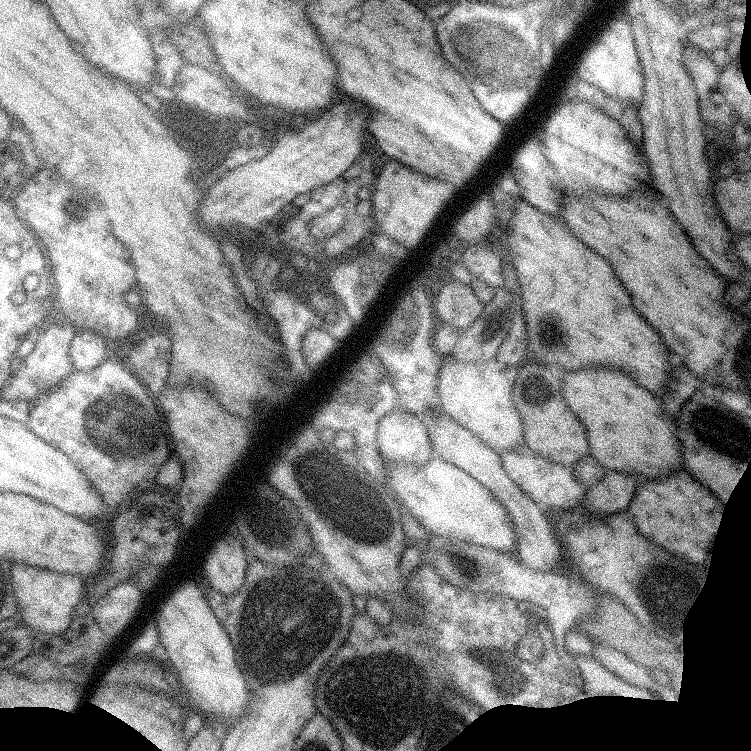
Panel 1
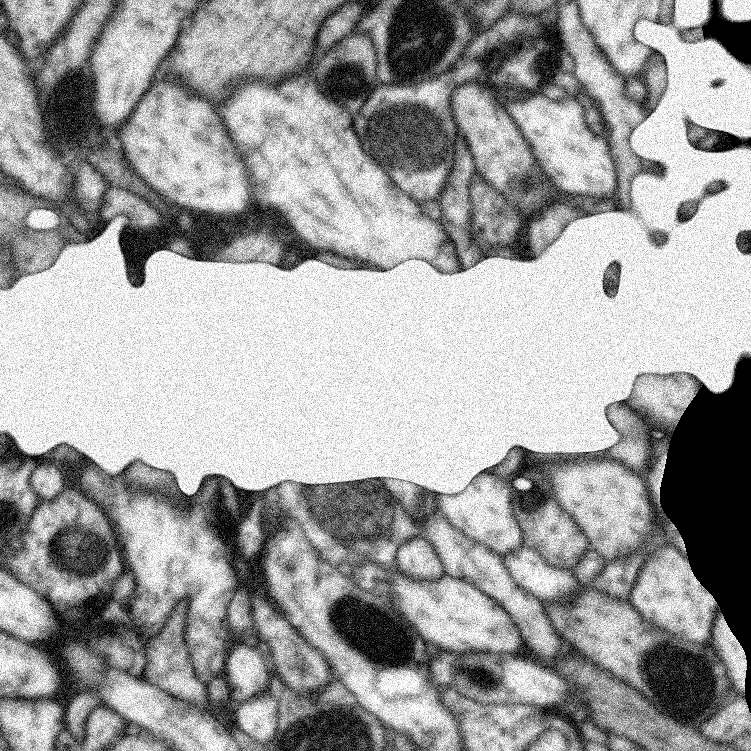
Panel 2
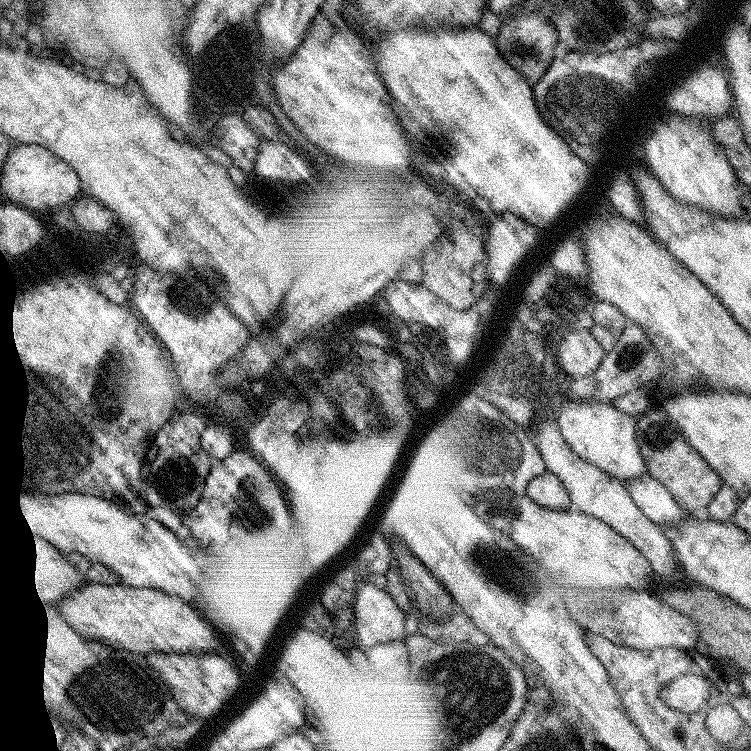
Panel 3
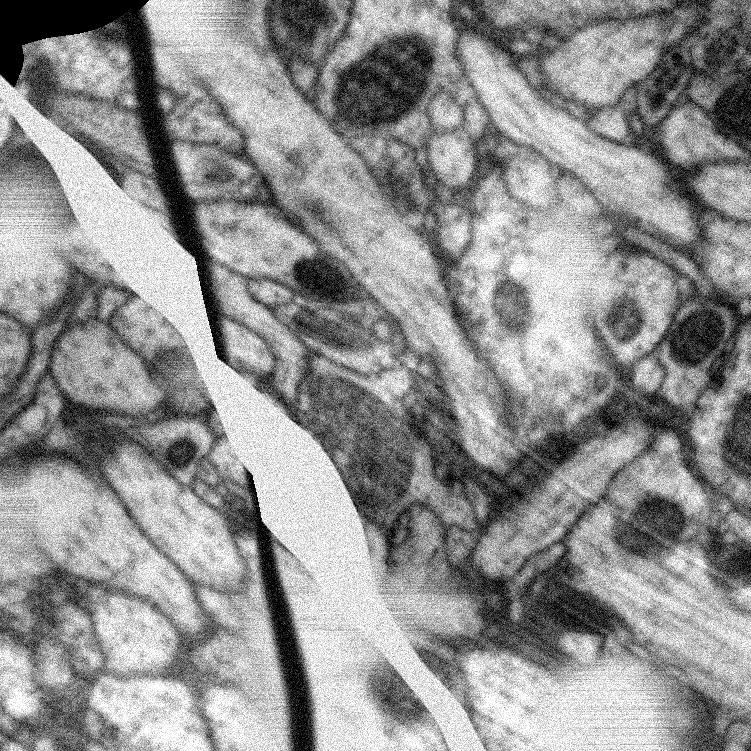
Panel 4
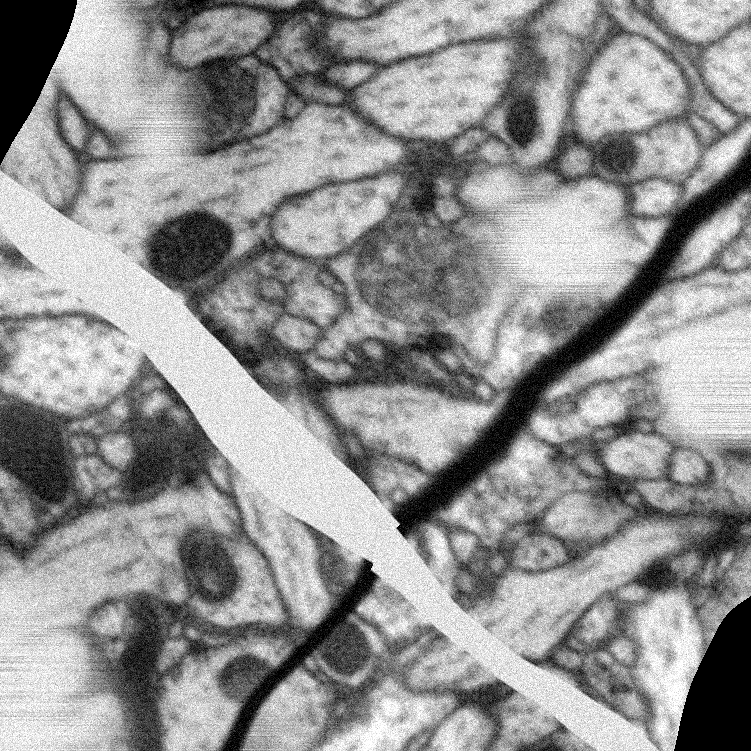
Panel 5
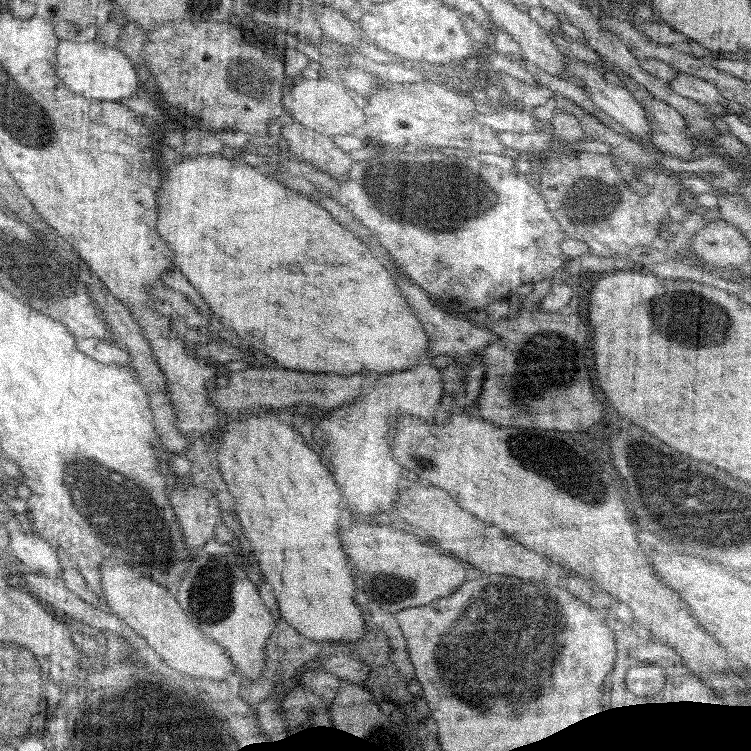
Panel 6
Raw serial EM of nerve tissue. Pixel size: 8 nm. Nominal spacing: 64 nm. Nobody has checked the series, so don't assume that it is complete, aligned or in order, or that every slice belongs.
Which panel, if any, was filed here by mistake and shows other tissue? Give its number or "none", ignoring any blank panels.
6

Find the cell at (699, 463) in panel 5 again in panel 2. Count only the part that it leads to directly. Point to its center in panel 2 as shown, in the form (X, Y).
(257, 718)

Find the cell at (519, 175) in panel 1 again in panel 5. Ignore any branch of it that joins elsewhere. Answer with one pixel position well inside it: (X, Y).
(350, 75)

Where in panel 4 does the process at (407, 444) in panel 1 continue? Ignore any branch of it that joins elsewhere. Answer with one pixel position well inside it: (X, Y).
(270, 292)

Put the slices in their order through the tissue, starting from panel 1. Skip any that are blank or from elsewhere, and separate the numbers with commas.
1, 2, 3, 4, 5

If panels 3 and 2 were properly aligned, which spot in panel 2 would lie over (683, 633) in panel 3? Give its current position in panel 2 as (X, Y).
(543, 688)

